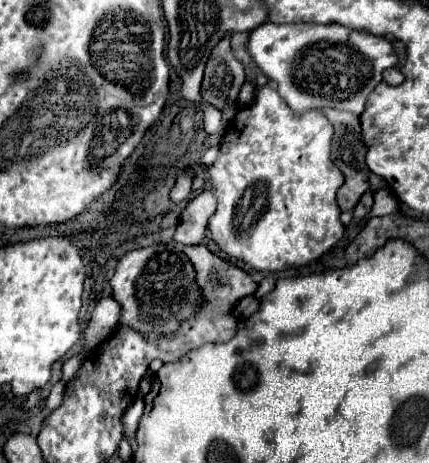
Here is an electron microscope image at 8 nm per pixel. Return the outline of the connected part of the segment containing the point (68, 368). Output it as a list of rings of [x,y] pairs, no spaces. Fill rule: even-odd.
[[[81,354],[81,356],[73,356],[73,358],[69,358],[69,360],[63,364],[63,378],[61,378],[63,384],[67,384],[67,382],[77,374],[77,368],[81,366],[83,356],[85,356],[85,354]]]

